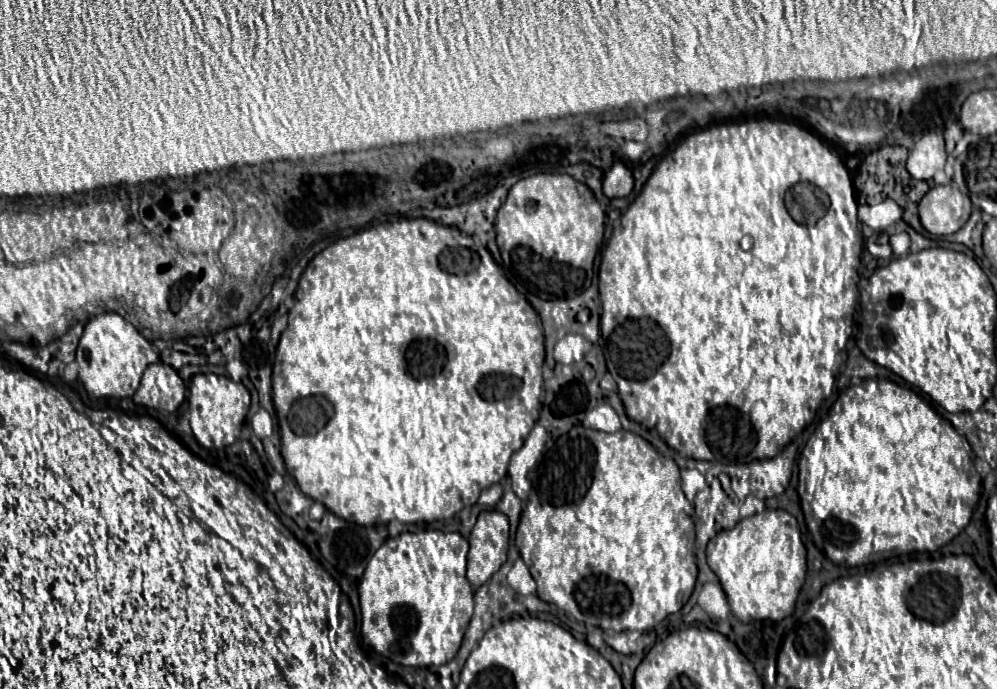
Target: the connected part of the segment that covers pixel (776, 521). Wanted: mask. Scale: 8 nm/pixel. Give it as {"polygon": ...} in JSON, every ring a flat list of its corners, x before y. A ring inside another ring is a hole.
{"polygon":[[764,510,762,514,744,518,732,530,718,532,708,542,706,556,738,620,780,620,792,614,807,570,806,548,792,514]]}

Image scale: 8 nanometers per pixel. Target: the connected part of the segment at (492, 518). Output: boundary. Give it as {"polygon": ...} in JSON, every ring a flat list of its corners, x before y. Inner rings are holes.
{"polygon":[[480,512,478,522,470,534,468,552,468,582,478,588,506,562,510,526,502,512]]}

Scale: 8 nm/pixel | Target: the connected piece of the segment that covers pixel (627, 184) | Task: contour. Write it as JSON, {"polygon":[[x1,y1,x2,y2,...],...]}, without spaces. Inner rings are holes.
{"polygon":[[616,162,612,170,604,176,604,194,608,198,622,198,628,196,632,188,634,188,634,178,630,170,622,162]]}

